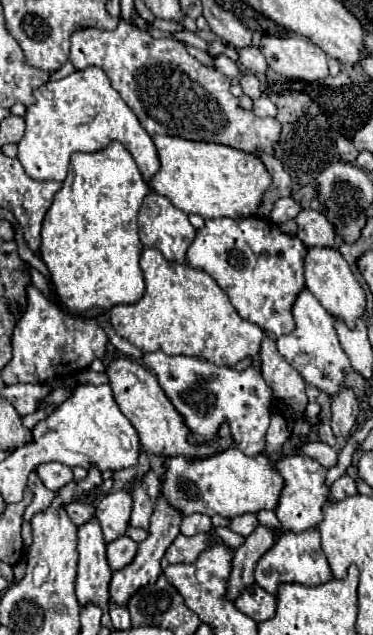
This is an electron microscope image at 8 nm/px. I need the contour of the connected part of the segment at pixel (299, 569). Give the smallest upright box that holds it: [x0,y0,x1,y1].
[255,529,333,595]

